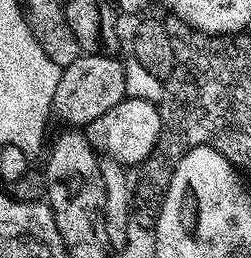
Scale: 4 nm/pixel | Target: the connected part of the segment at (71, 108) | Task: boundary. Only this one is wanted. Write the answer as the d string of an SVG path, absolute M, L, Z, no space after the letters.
M82 54L72 64L62 67L60 84L56 84L53 113L58 114L74 128L84 128L96 116L104 116L104 112L116 108L125 92L125 68L117 57L109 54Z

